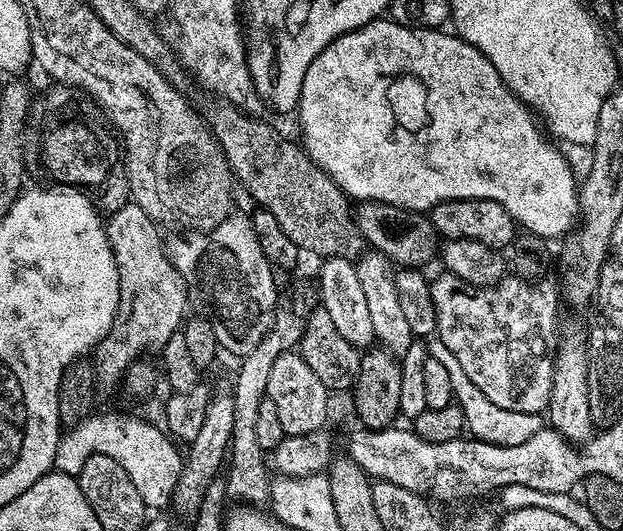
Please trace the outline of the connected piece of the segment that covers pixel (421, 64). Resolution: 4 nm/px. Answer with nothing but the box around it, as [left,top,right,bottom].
[298,19,578,239]

